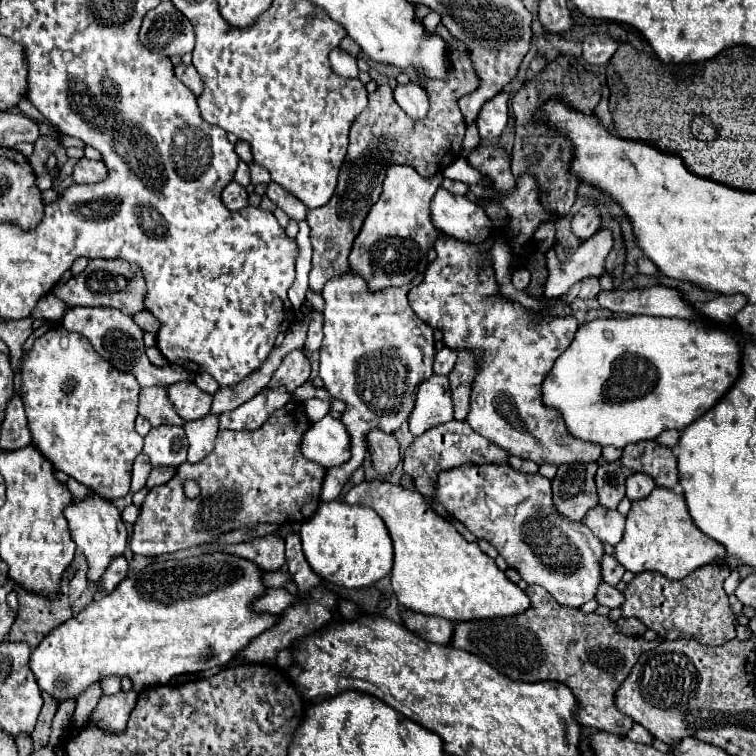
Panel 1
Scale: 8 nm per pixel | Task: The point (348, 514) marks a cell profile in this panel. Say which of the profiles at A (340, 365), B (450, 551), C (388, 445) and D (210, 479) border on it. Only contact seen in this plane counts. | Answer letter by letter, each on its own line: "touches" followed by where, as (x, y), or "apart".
A: touches (329, 501)
B: touches (382, 522)
C: apart
D: touches (313, 514)

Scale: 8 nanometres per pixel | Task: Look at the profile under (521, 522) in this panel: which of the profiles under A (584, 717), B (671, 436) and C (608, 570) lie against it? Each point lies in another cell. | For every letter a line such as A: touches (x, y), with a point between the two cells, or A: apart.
A: touches (552, 596)
B: apart
C: touches (600, 568)

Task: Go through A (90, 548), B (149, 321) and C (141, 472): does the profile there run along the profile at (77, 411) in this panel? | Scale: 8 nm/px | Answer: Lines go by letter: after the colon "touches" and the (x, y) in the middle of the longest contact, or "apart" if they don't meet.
A: touches (102, 496)
B: apart
C: touches (132, 469)

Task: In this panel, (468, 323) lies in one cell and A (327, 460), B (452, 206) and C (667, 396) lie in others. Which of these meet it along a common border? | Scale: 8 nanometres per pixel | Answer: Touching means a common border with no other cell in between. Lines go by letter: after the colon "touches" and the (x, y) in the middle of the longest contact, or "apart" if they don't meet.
A: apart
B: touches (467, 241)
C: touches (555, 408)

